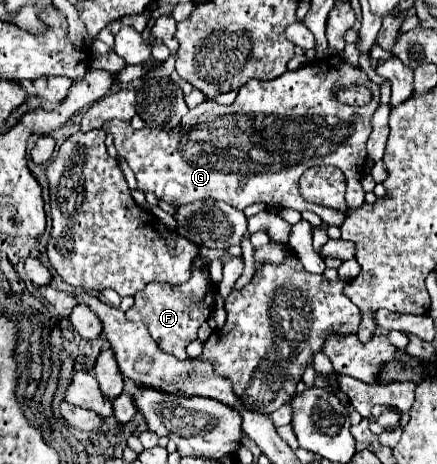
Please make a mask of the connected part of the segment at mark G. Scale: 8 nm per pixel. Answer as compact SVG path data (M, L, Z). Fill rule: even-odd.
M330 55L320 61L306 63L296 71L286 71L274 81L250 81L238 91L238 97L232 105L218 105L216 101L204 101L198 107L190 109L182 119L182 125L174 133L154 131L150 127L132 129L130 123L120 119L110 121L110 133L114 135L116 151L126 157L130 169L136 175L140 191L152 191L158 199L178 207L198 199L226 201L238 211L244 211L252 203L278 205L296 211L312 211L324 223L340 227L344 221L342 211L322 209L318 205L306 203L298 191L300 175L312 165L334 165L342 169L348 183L346 203L356 209L364 203L364 189L360 185L362 169L366 161L366 141L372 131L372 115L380 103L380 87L368 79L356 65L344 61L342 57ZM336 85L366 85L372 91L372 101L364 107L346 107L336 105L336 117L332 117L332 87Z

